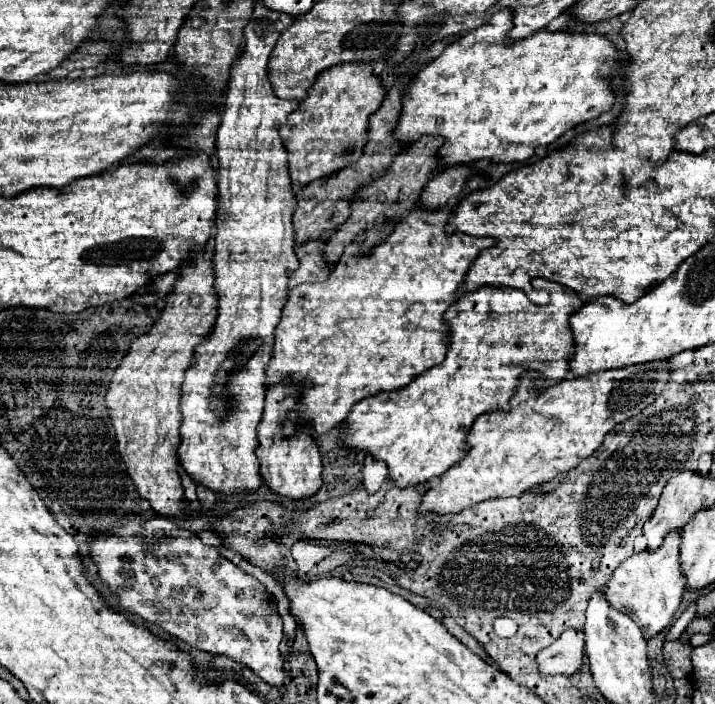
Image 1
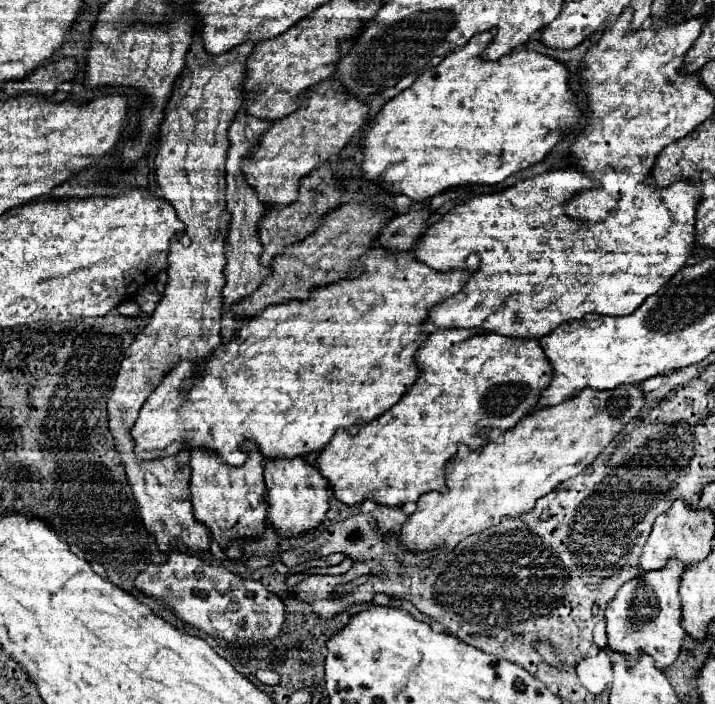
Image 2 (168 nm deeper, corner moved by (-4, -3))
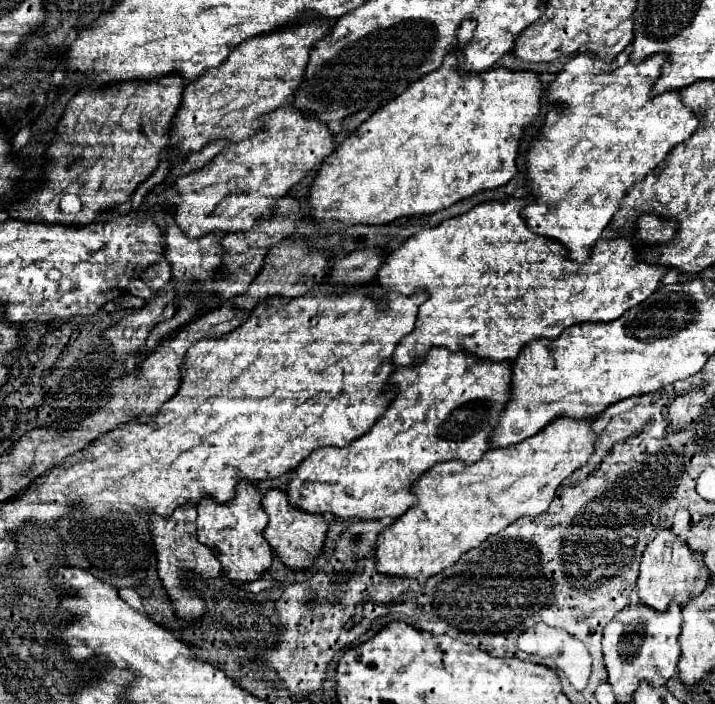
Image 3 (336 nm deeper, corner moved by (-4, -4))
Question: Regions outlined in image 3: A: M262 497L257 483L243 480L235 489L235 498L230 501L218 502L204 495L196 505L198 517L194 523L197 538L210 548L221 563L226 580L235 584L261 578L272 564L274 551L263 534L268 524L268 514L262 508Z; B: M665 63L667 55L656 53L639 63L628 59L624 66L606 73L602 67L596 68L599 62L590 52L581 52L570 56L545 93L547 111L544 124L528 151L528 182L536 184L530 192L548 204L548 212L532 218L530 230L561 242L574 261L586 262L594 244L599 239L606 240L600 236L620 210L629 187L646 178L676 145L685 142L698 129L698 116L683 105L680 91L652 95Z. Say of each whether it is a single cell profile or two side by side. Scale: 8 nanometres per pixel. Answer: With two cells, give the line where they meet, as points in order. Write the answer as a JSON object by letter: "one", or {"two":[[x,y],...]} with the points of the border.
{"A":"one","B":"one"}

